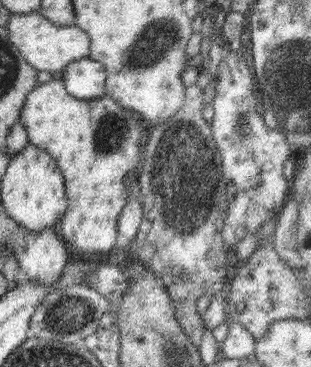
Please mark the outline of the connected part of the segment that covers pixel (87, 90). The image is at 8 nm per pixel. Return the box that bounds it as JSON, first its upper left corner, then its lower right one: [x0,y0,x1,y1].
[62,59,105,100]

